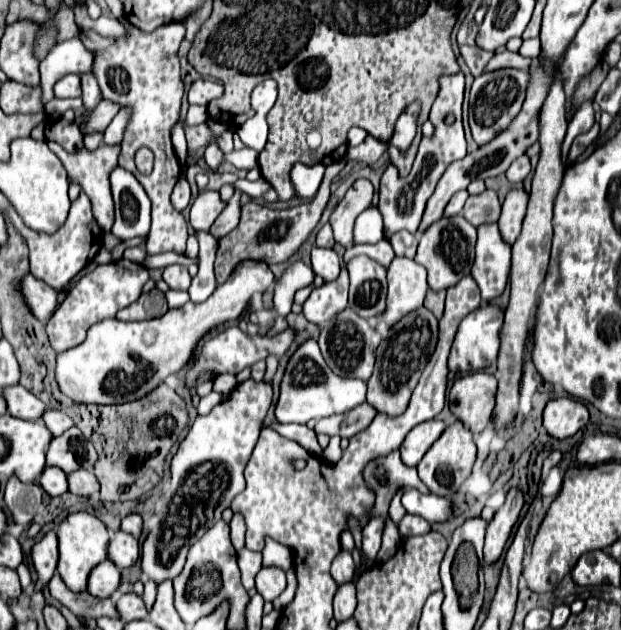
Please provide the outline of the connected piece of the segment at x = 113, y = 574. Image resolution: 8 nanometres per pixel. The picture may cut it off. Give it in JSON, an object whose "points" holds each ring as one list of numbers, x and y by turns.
{"points":[[110,559,98,563,88,577,88,593,94,597,110,597,120,585,120,571,110,565]]}

